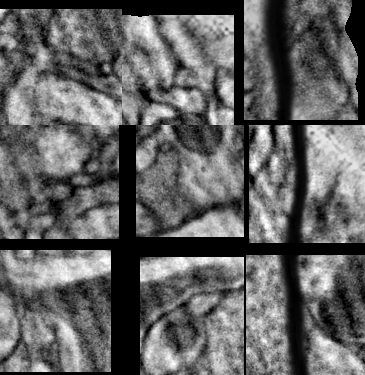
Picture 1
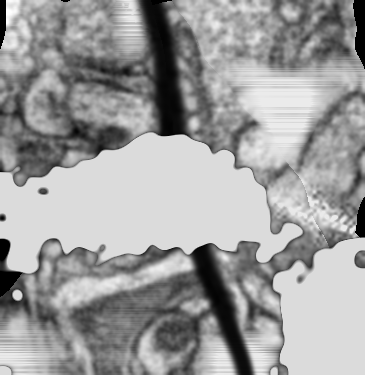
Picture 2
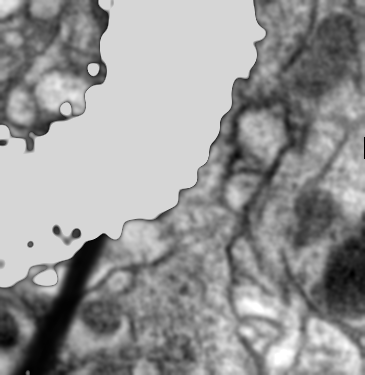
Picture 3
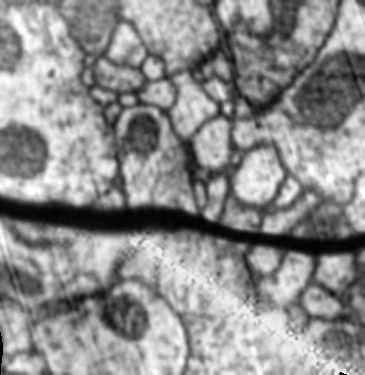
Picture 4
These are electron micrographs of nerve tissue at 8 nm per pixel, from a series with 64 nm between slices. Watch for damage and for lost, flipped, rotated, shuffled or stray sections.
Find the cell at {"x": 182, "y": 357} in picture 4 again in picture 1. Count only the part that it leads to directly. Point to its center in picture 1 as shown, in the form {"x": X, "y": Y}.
{"x": 174, "y": 344}

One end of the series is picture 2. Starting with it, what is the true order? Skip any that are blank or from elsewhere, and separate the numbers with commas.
2, 1, 3, 4

